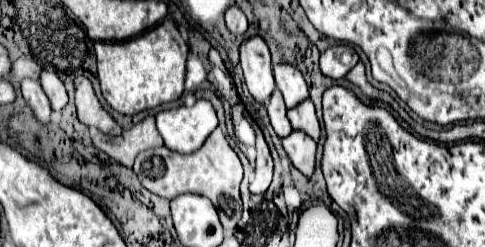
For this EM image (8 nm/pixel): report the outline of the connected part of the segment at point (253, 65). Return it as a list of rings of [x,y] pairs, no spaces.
[[[253,36],[243,42],[241,68],[249,94],[255,98],[255,102],[265,104],[275,90],[275,80],[271,72],[271,54],[261,36]]]

